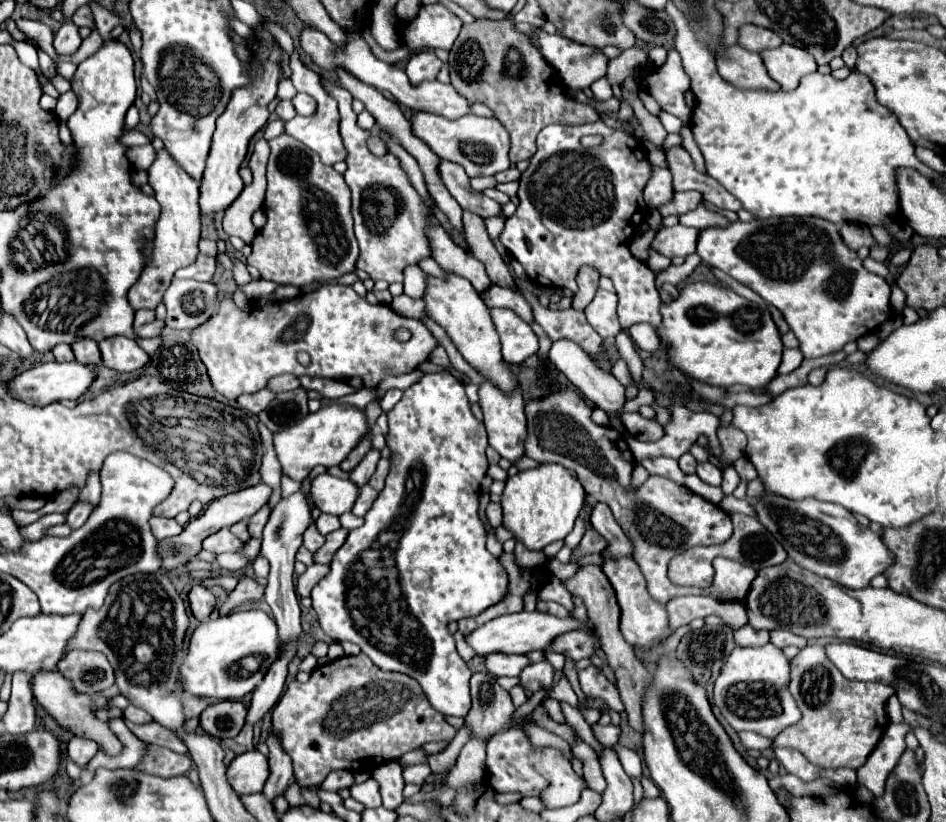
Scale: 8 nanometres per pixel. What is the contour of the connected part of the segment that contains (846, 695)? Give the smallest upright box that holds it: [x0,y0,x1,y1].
[772,645,894,769]

